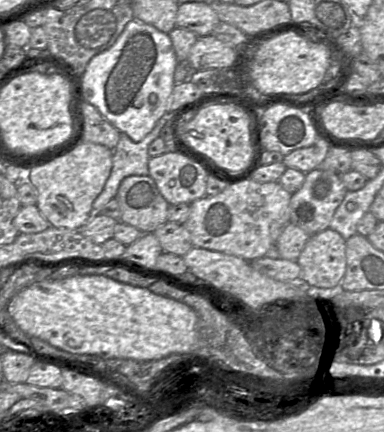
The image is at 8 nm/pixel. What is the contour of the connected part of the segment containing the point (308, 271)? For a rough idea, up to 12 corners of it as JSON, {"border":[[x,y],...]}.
{"border":[[310,235],[297,263],[304,285],[336,288],[346,240]]}

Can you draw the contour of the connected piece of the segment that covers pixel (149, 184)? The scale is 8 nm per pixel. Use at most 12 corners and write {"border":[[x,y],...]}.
{"border":[[150,175],[124,178],[120,221],[142,233],[168,222]]}

